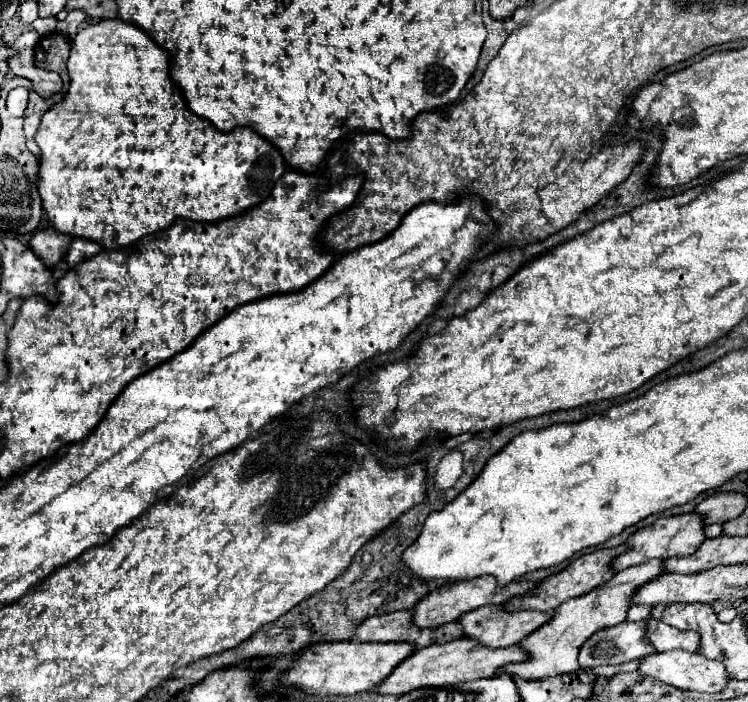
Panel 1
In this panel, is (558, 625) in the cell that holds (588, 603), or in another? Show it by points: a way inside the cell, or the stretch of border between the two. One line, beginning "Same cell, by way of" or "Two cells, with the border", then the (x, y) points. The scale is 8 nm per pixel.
Same cell, by way of (573, 614)

